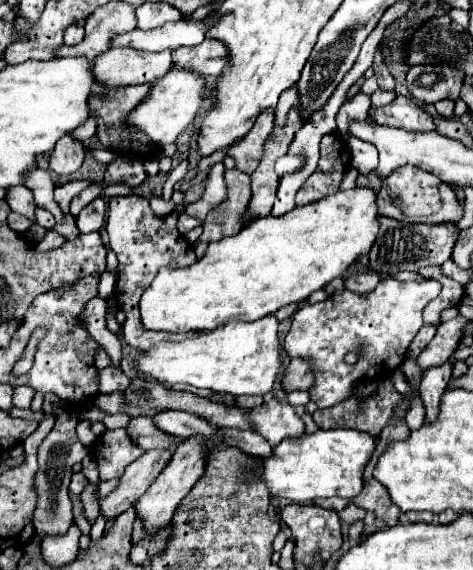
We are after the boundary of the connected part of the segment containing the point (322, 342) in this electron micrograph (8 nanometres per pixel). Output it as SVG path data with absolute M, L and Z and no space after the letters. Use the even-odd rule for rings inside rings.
M381 279L371 293L353 293L349 289L331 295L323 303L303 305L293 315L293 325L285 337L283 349L289 359L301 357L311 361L315 383L309 389L311 401L319 409L343 403L353 395L353 385L365 377L389 375L405 361L407 347L421 327L423 307L441 291L439 281L397 281ZM363 345L363 355L355 365L347 365L343 357Z

